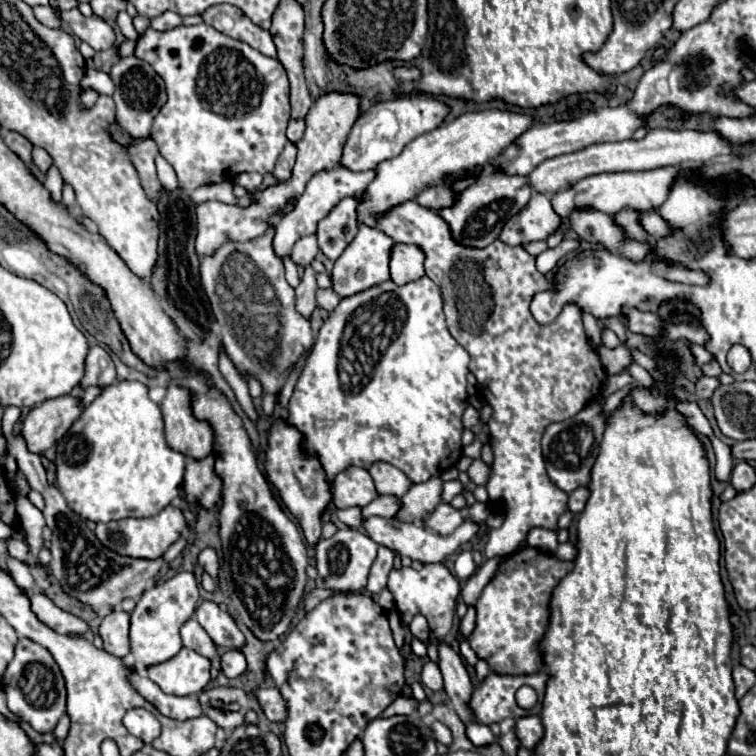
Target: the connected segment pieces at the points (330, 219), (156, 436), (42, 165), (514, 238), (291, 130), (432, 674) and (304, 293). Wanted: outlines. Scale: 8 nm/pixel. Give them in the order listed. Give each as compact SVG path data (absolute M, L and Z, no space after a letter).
M345 197L341 199L329 213L327 217L323 217L317 223L317 243L319 249L331 259L335 261L345 245L349 245L349 241L353 241L353 237L357 235L357 201L353 197Z
M117 381L117 383L111 383L107 387L101 389L101 393L95 397L93 403L89 403L79 419L71 425L71 429L65 433L65 437L57 443L57 459L55 459L55 465L57 465L57 487L59 491L63 493L67 505L83 519L89 519L93 523L99 523L99 521L113 521L113 519L123 519L123 517L151 517L155 513L159 513L163 507L167 507L175 497L179 497L181 489L181 477L185 473L185 455L169 449L169 445L165 443L165 435L163 435L163 417L161 417L161 409L159 405L155 405L149 395L147 395L147 387L139 381Z
M35 147L35 149L33 149L33 163L35 163L43 173L47 173L47 169L49 169L49 165L51 165L53 161L51 161L51 157L49 157L49 153L47 153L45 149Z
M533 193L529 203L505 223L499 239L505 241L507 245L545 241L545 237L553 233L559 223L561 217L553 213L553 207L549 205L549 197L541 193Z
M291 117L287 123L287 131L285 131L287 139L291 143L299 143L303 139L303 133L305 133L305 119L293 119Z
M427 661L427 663L423 665L423 671L421 671L421 681L423 681L423 685L429 687L431 691L443 689L443 677L441 677L439 665L433 663L433 661Z
M305 267L305 275L301 279L301 285L295 289L297 293L297 311L303 315L303 317L311 317L313 309L317 307L317 301L315 301L315 291L317 291L317 283L315 283L315 271L309 267Z

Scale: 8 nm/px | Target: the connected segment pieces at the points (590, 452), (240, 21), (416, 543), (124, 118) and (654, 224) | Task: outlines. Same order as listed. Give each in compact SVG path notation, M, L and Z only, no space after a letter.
M603 399L587 405L575 417L551 423L541 439L543 445L543 459L551 481L561 487L565 493L575 491L577 487L589 485L591 481L591 467L599 455L603 431L607 427L607 415L603 415Z
M213 5L201 17L207 25L215 27L219 33L239 39L239 41L251 45L253 49L261 51L263 55L275 57L273 39L269 37L269 31L263 31L259 25L253 25L249 21L249 17L245 17L241 13L241 9L237 9L233 5Z
M371 517L363 523L363 527L375 543L379 543L379 545L383 545L383 547L387 547L387 549L391 549L399 555L407 555L407 557L411 557L413 561L419 561L419 563L443 563L463 543L471 541L481 529L481 525L473 525L471 521L467 521L467 523L459 525L451 535L443 537L443 535L439 535L439 533L435 533L435 531L423 527L423 525L417 525L417 523L403 523L403 521L397 521L397 519L383 519L383 517Z
M125 57L115 63L111 69L111 79L115 83L115 95L113 101L117 105L117 123L129 131L135 139L147 139L151 133L153 117L159 113L161 105L165 103L165 83L157 73L151 69L149 63L137 59L137 57Z
M645 211L645 215L641 217L641 223L645 225L645 231L653 241L669 235L669 225L665 225L665 221L661 221L661 217L657 217L655 211Z

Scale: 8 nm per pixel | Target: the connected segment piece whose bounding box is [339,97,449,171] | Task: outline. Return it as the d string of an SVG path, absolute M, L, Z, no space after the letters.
M411 97L411 99L393 99L393 101L383 101L379 105L373 105L367 113L363 113L343 147L343 157L339 161L341 167L349 171L367 171L375 169L377 163L397 157L401 149L413 141L413 137L419 137L421 133L427 133L429 129L435 129L437 125L443 123L447 115L447 107L441 101L435 101L431 97Z

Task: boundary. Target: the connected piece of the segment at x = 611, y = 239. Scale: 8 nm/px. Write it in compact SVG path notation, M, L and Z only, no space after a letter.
M577 209L573 211L573 217L571 217L571 227L573 231L585 239L585 241L591 241L591 243L603 243L603 247L607 249L613 249L613 253L621 253L621 257L629 257L631 261L641 261L647 253L653 251L653 243L639 243L639 241L629 241L625 237L625 233L621 233L621 229L617 229L617 225L613 225L613 219L605 213L597 213L593 209Z

